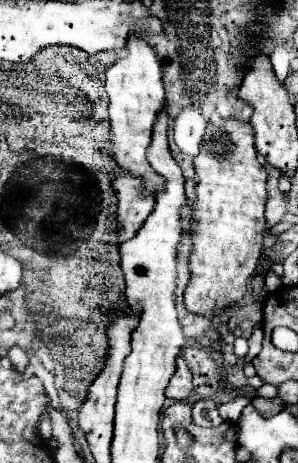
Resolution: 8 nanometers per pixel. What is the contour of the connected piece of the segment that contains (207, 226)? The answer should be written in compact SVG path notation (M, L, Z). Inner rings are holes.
M233 118L223 120L221 128L209 124L201 152L195 158L197 182L197 202L193 206L193 252L189 258L191 280L185 290L185 306L197 316L215 316L227 306L241 300L247 292L247 282L253 276L259 252L265 238L265 202L267 202L267 170L257 162L257 150L253 146L253 130L249 124L241 124Z

